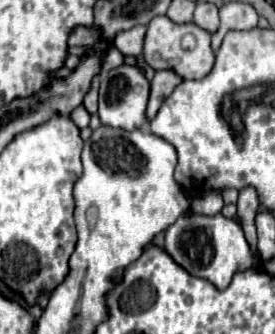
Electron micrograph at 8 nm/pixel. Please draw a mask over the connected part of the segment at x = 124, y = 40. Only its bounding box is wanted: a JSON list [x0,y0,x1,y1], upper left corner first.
[115,26,147,56]

